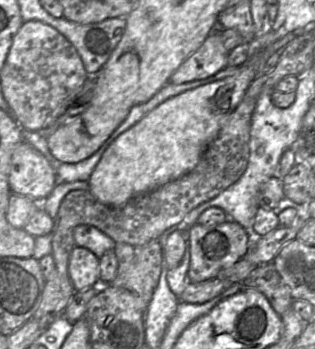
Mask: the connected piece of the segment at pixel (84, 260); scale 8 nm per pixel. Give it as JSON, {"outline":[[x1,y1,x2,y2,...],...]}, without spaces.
{"outline":[[76,246,73,248,68,272,75,291,89,287,100,287,100,259,90,250]]}

